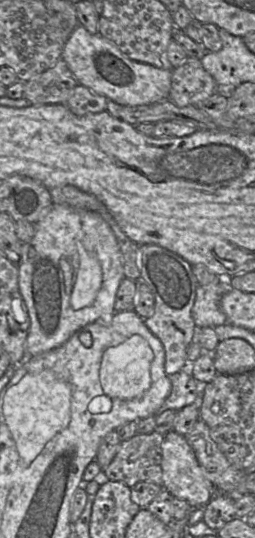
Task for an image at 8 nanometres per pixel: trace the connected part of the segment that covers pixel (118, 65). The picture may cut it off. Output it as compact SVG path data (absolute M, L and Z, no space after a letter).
M78 25L62 51L62 59L77 79L79 85L124 106L152 104L169 99L172 69L157 68L127 57L110 40L99 33L91 34Z

